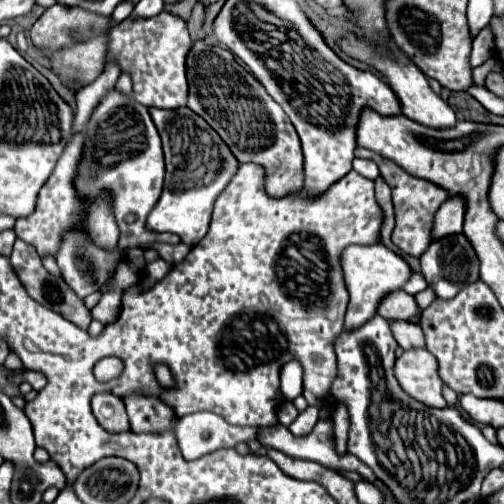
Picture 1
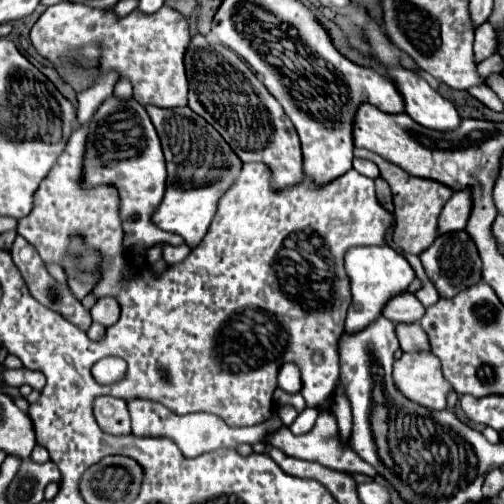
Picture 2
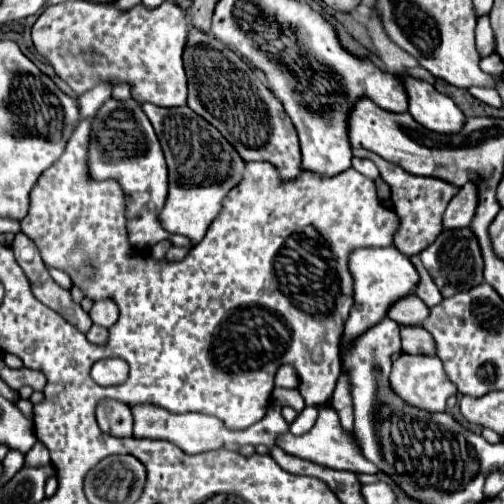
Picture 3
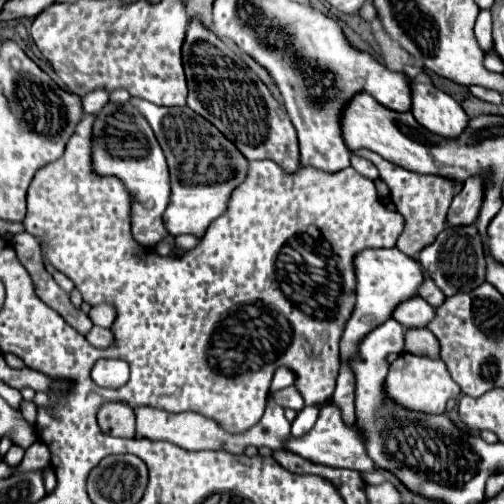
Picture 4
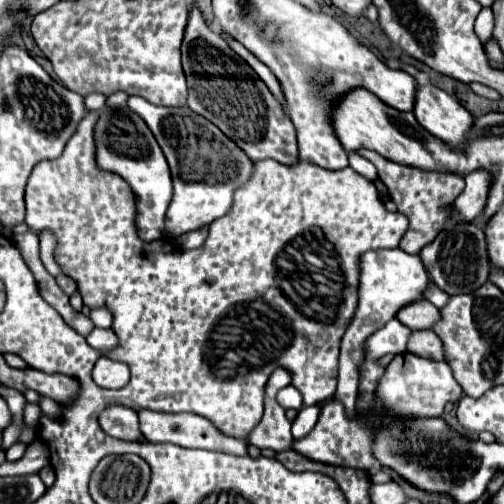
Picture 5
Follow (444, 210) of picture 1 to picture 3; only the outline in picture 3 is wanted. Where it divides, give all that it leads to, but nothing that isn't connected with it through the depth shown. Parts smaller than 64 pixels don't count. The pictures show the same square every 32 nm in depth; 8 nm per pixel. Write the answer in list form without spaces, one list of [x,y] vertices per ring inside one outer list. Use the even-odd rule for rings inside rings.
[[[476,180],[466,182],[462,190],[450,200],[444,214],[444,228],[464,228],[472,222],[478,206],[478,186]]]

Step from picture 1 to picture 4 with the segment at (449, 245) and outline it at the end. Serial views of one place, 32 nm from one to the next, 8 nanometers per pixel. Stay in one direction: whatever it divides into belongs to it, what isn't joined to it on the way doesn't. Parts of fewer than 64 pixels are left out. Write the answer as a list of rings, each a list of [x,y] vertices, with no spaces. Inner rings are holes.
[[[474,224],[470,226],[448,226],[438,234],[438,238],[420,252],[420,264],[436,282],[436,286],[446,294],[454,296],[456,292],[472,292],[486,282],[486,252],[484,238],[480,236]]]

